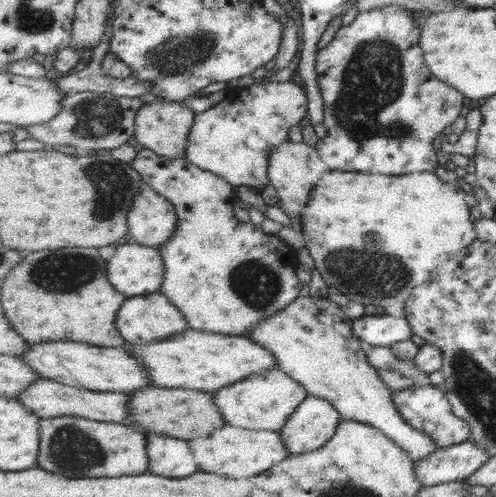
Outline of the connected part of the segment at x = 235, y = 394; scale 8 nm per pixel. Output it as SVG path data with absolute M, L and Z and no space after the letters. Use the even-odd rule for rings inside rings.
M277 367L273 370L265 370L263 374L253 374L241 382L229 384L213 392L213 395L215 395L215 403L221 407L221 413L227 424L241 428L281 431L309 394L301 383Z

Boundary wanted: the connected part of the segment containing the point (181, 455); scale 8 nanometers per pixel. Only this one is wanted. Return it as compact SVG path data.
M161 434L148 435L149 473L167 477L186 478L199 472L199 463L188 440Z

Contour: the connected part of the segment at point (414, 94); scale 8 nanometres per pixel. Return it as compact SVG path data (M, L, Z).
M382 8L360 12L349 26L341 27L333 39L317 53L315 74L317 74L317 83L319 92L323 98L325 106L325 120L323 124L329 130L329 136L321 139L316 145L318 153L325 161L325 164L331 171L362 172L369 174L386 175L412 175L420 172L435 172L437 170L437 150L433 146L435 138L442 138L442 132L447 126L452 126L460 118L463 108L465 108L465 95L459 92L453 85L447 81L441 81L436 78L432 70L429 69L425 61L425 51L422 46L422 18L413 18L413 11L399 8Z

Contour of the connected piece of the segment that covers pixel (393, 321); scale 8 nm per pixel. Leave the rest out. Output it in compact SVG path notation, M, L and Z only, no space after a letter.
M389 314L366 316L353 320L353 331L361 342L369 346L392 346L395 342L409 340L413 336L413 327L407 317L396 317Z

